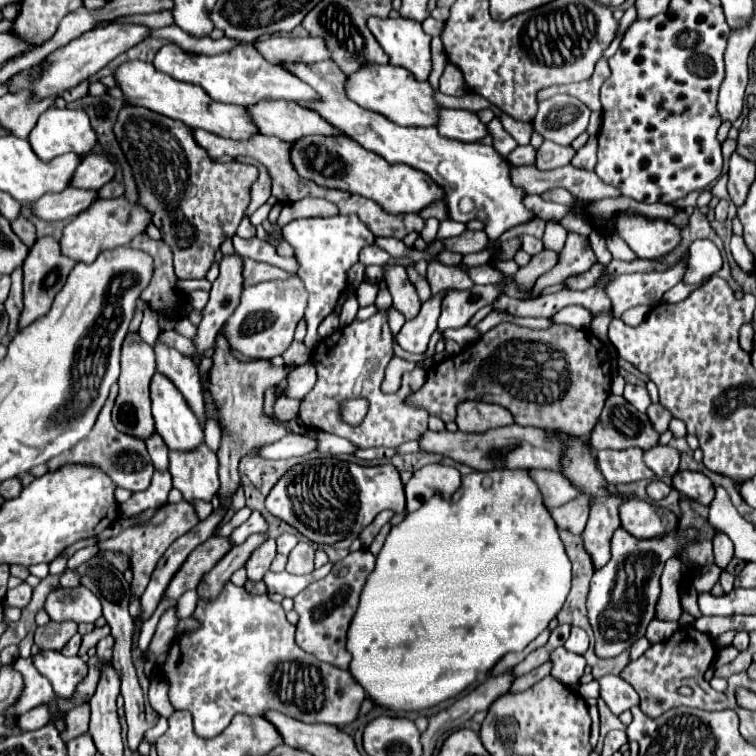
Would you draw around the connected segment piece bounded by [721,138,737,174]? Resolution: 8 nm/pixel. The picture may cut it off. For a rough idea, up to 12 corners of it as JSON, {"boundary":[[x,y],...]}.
{"boundary":[[736,140],[721,144],[724,159],[722,174],[728,173],[728,162],[737,147]]}

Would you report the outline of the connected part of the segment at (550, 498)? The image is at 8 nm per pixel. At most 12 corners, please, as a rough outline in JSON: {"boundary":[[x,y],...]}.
{"boundary":[[529,470],[547,508],[579,496],[579,490],[553,470]]}

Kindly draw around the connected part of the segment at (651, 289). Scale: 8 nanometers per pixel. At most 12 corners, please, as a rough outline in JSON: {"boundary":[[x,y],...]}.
{"boundary":[[681,262],[663,274],[617,276],[607,286],[613,314],[659,304],[683,280]]}

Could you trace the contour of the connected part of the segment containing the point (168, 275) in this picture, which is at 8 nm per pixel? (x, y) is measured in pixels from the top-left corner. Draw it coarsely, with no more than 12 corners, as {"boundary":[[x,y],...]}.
{"boundary":[[149,236],[129,244],[153,256],[155,270],[141,298],[179,316],[171,248]]}

